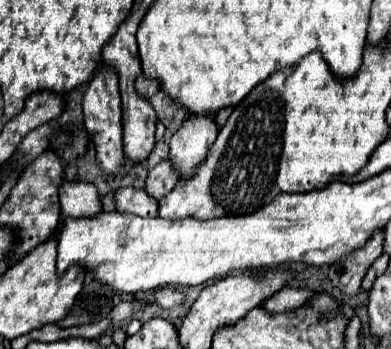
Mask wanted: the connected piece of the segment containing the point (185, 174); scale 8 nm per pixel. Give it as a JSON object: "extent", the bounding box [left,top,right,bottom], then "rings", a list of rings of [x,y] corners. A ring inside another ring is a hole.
{"extent":[169,117,217,181],"rings":[[[195,117],[195,121],[187,121],[181,125],[181,129],[171,137],[171,153],[169,153],[169,161],[173,165],[173,169],[179,175],[179,181],[189,181],[193,179],[197,167],[207,159],[207,153],[211,149],[211,145],[217,139],[217,125],[213,121],[213,117]]]}

